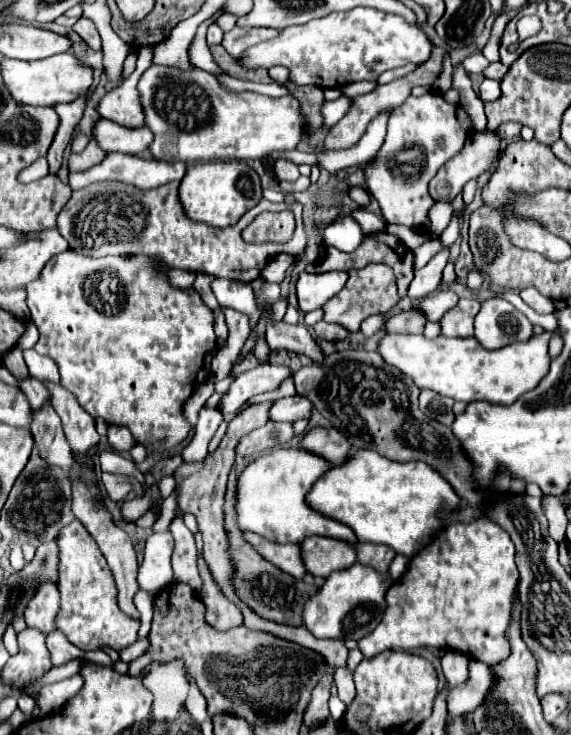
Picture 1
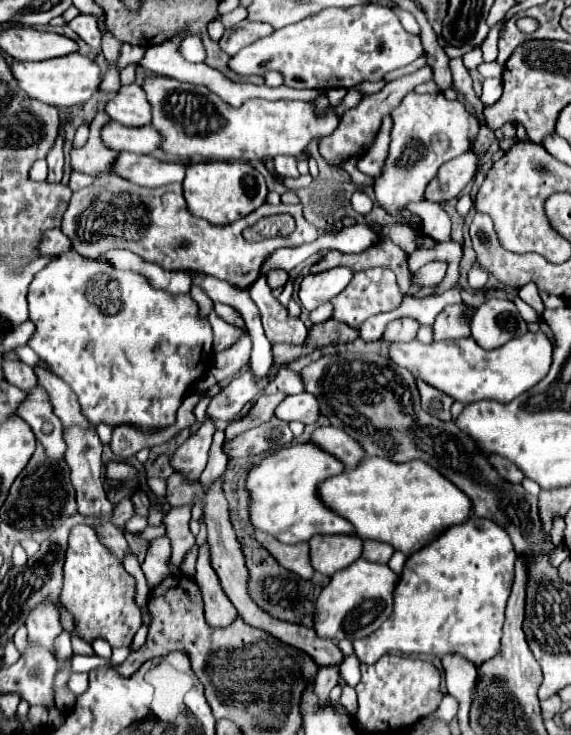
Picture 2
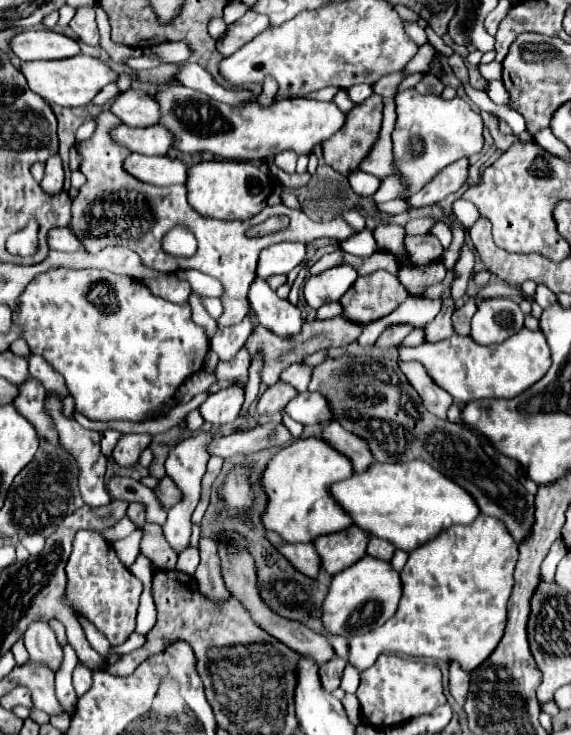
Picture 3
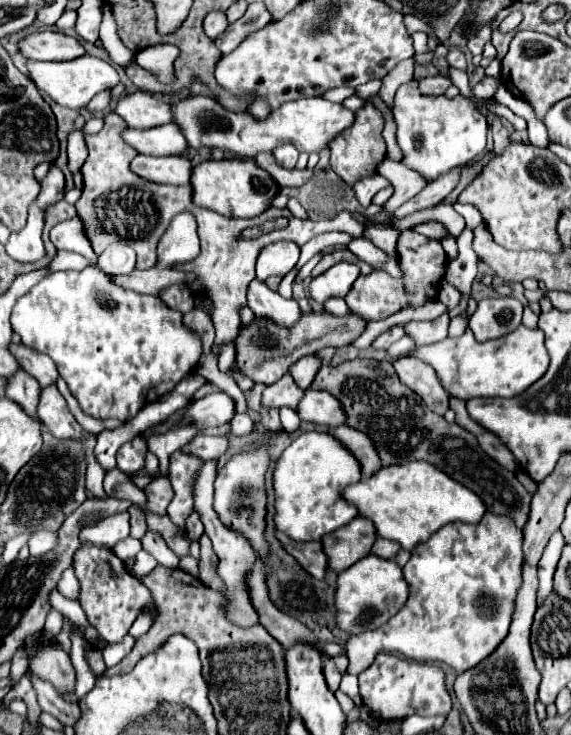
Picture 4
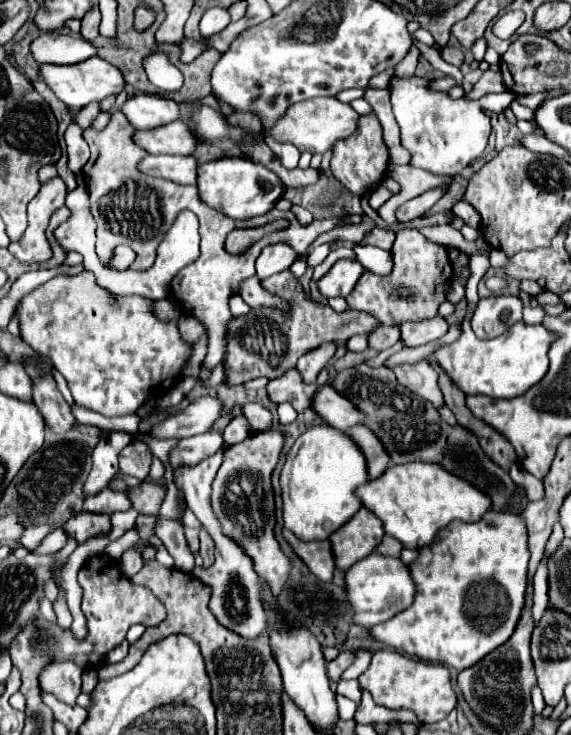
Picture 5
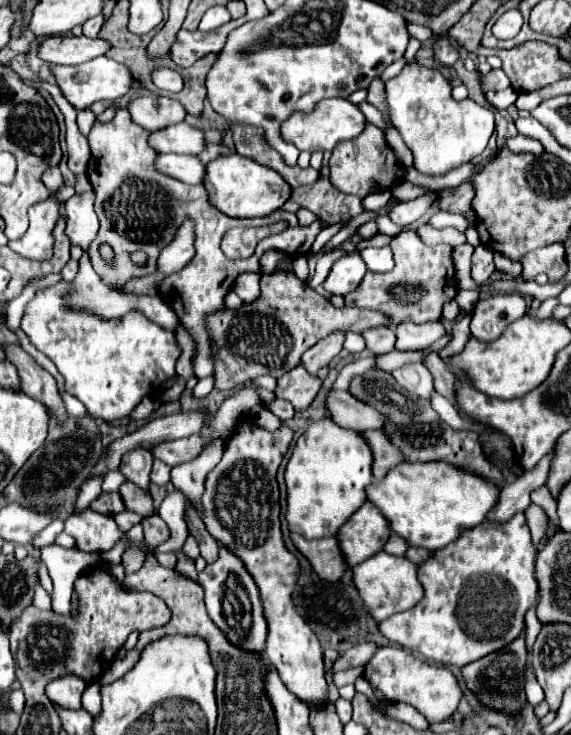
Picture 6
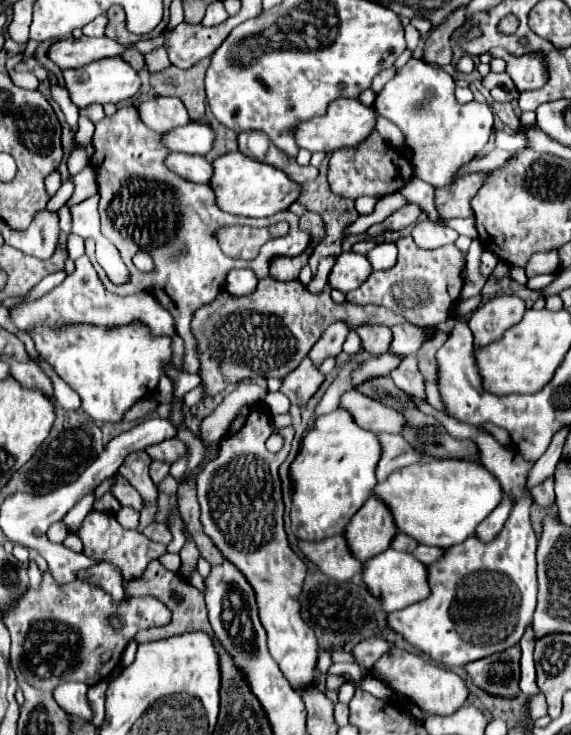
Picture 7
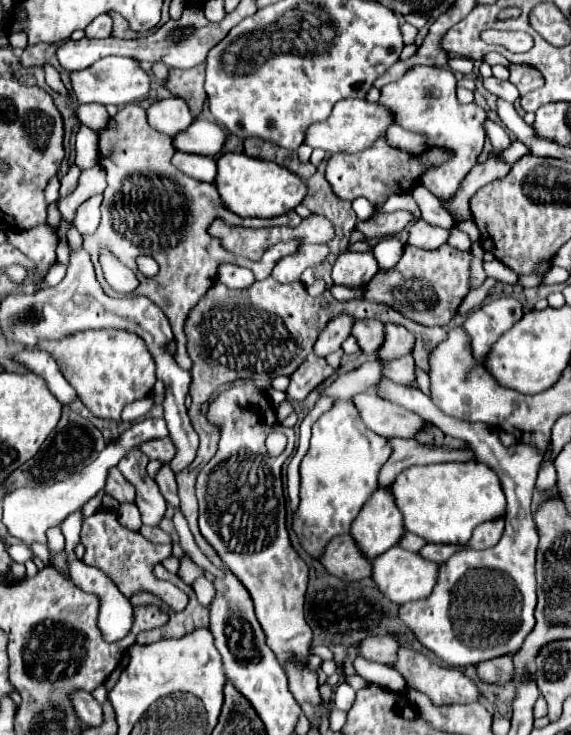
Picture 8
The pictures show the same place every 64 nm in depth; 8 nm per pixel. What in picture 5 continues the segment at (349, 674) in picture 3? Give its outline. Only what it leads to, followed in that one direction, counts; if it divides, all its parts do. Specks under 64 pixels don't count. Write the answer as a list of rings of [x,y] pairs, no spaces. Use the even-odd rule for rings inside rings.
[[[342,680],[338,682],[338,694],[354,700],[356,704],[360,702],[360,690],[358,690],[358,680]]]

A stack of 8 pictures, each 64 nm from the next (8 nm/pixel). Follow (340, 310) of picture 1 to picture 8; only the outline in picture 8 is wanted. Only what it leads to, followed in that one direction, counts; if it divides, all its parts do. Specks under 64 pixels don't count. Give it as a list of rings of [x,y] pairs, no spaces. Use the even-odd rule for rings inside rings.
[[[448,244],[436,250],[406,246],[402,260],[394,268],[380,270],[368,282],[364,298],[370,302],[386,302],[422,326],[444,326],[458,314],[464,296],[470,292],[470,262],[470,252],[456,250]]]

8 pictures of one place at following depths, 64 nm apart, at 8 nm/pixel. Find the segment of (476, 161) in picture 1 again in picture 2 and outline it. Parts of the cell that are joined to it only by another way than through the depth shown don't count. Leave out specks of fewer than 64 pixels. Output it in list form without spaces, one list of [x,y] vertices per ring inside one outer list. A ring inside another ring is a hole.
[[[468,150],[466,154],[454,158],[454,162],[448,162],[438,170],[434,180],[426,186],[424,200],[428,202],[446,202],[456,198],[466,184],[474,178],[476,166],[478,166],[478,156],[474,150]]]

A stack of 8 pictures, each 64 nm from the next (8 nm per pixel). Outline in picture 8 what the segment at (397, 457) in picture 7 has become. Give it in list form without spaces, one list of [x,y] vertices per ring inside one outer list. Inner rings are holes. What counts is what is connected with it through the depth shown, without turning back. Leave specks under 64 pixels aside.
[[[390,438],[390,444],[394,446],[394,454],[388,458],[388,462],[380,470],[380,476],[378,476],[380,486],[392,484],[400,472],[404,472],[414,464],[468,462],[474,456],[474,450],[470,446],[450,450],[444,446],[424,446],[422,442],[402,440],[402,438]]]

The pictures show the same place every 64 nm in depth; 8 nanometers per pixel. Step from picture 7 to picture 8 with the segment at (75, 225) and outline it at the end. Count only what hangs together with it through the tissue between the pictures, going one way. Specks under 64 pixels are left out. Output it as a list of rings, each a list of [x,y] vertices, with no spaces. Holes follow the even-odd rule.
[[[102,194],[90,196],[76,212],[76,228],[80,234],[92,234],[98,228],[100,222],[100,206],[102,203]]]

